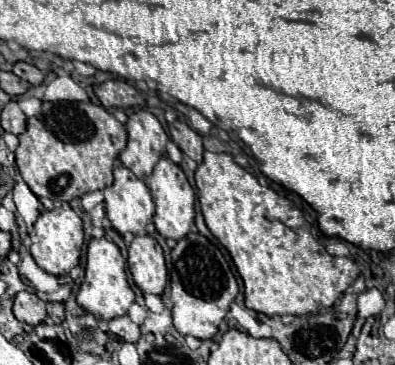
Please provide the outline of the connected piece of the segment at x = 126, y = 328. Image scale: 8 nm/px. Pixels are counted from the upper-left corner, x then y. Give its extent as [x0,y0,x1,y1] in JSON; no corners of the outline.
[109,315,141,343]

